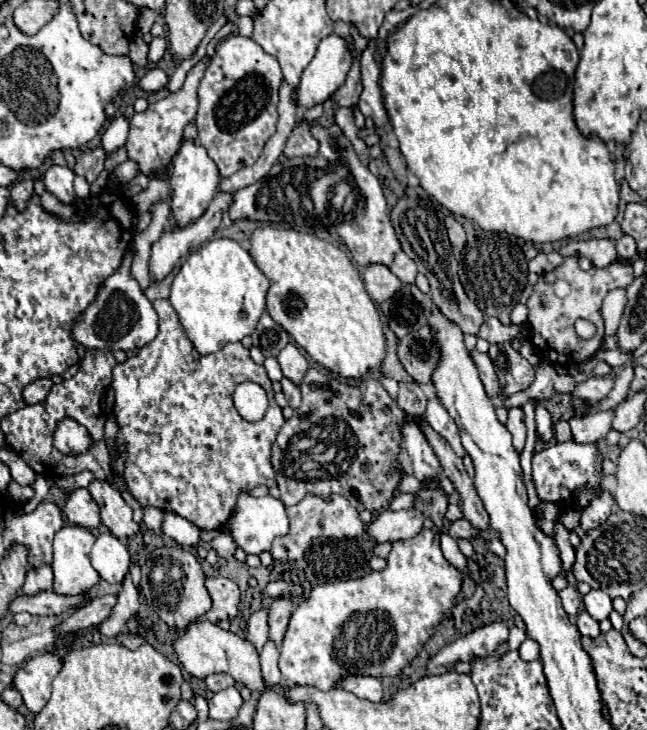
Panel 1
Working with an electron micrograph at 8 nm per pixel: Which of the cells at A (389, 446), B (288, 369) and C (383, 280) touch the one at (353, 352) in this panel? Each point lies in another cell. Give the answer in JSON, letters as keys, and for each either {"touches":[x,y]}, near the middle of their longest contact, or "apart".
{"A":{"touches":[351,378]},"B":{"touches":[295,344]},"C":{"touches":[366,288]}}

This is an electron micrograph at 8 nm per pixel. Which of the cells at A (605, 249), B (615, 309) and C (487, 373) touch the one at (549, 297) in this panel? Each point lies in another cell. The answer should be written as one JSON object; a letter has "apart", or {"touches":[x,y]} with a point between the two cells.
{"A":{"touches":[607,265]},"B":{"touches":[601,307]},"C":"apart"}

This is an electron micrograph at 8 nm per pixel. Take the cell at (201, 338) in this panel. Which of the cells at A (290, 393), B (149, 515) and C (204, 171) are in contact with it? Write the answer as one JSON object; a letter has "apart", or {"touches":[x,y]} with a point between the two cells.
{"A":"apart","B":"apart","C":"apart"}

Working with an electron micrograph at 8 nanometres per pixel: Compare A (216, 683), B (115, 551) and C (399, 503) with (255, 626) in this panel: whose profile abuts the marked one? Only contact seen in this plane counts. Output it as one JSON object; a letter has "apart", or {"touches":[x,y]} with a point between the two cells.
{"A":"apart","B":"apart","C":"apart"}

